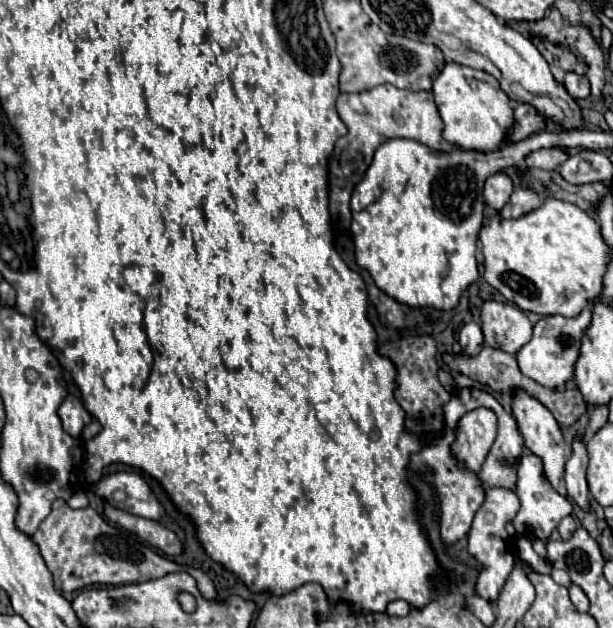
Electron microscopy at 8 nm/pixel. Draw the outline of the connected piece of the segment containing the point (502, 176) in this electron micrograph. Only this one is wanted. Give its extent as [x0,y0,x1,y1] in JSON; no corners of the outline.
[483,172,513,210]

